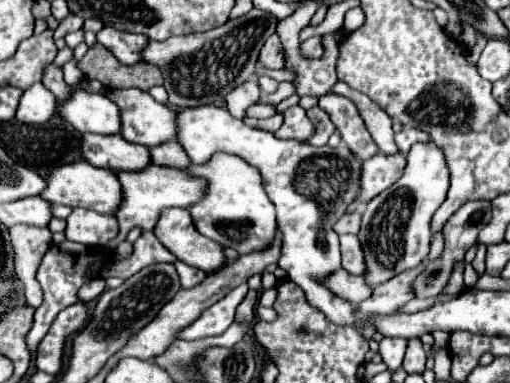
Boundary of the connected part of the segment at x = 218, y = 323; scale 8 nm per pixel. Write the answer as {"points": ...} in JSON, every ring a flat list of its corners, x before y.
{"points":[[242,283,242,285,234,287,232,291,228,291,224,299,220,299,218,303,214,303,212,307,208,307,194,323,190,323,182,331,178,331,176,339,194,341,194,339,210,337,210,335,222,335,232,325,236,307,244,299,246,291,248,291,246,283]]}

